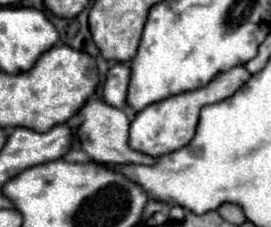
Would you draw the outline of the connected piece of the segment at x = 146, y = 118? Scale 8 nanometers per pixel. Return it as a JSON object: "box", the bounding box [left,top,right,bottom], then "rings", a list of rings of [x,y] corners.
{"box":[129,66,251,158],"rings":[[[235,66],[223,74],[217,74],[207,86],[201,86],[197,90],[187,90],[181,94],[173,94],[165,100],[153,102],[151,106],[143,108],[135,120],[131,122],[131,130],[129,130],[129,146],[137,152],[149,154],[153,158],[159,158],[163,154],[171,154],[183,146],[187,146],[197,130],[197,120],[199,120],[199,112],[203,106],[207,104],[215,104],[221,102],[225,98],[229,98],[231,94],[235,94],[235,90],[239,90],[247,78],[251,74],[243,68],[243,66]]]}

